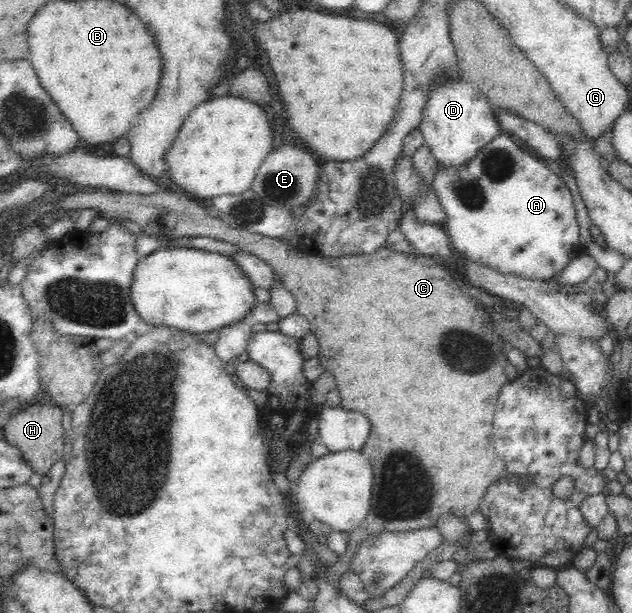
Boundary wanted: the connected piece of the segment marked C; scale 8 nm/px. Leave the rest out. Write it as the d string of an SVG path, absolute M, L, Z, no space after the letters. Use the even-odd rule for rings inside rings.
M96 189L84 194L76 192L64 197L55 206L56 209L58 207L66 210L92 208L109 221L136 222L142 233L154 240L210 236L230 242L238 250L254 254L268 264L274 271L275 278L293 294L295 311L308 320L311 332L317 338L317 360L321 362L324 372L330 370L328 374L334 376L335 389L342 398L341 408L362 412L370 420L370 432L362 447L362 454L368 456L373 472L370 510L360 526L349 533L346 551L328 570L330 579L338 581L350 571L354 552L372 534L434 527L441 514L452 513L466 518L477 509L480 496L491 484L510 478L502 460L498 460L494 446L488 446L492 444L492 416L494 408L497 408L498 396L502 388L510 382L506 375L506 364L509 360L504 351L505 342L502 335L494 330L490 320L486 321L484 318L485 314L479 310L481 305L458 285L458 280L454 279L452 272L437 257L420 253L408 254L384 246L372 254L349 255L338 259L306 255L288 240L268 238L248 229L230 226L204 209L200 201L170 189L147 196L116 193L107 189ZM448 332L450 350L446 350L446 362L436 362L436 356L442 358L442 352L434 350L430 354L430 348L440 348L440 344L444 346ZM446 484L452 488L442 490Z

